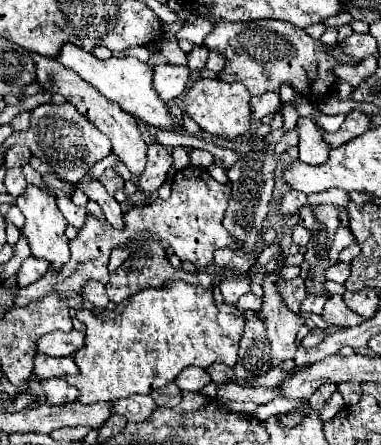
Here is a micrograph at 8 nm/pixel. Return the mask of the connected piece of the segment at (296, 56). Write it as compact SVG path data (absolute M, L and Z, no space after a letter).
M262 19L262 21L242 21L242 23L226 23L226 21L218 21L214 23L214 31L206 37L204 45L208 49L216 49L226 57L226 65L224 69L218 73L220 81L226 83L234 83L240 81L248 87L248 91L252 95L262 95L266 91L278 91L282 83L288 83L294 91L298 91L300 95L304 95L306 99L310 99L312 103L324 99L328 93L332 93L332 85L336 81L336 77L332 75L332 67L336 65L336 61L322 51L322 41L320 39L310 39L308 33L292 23L286 21L272 21L272 19Z

